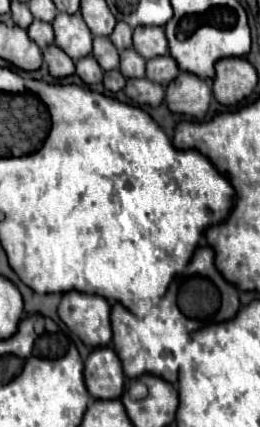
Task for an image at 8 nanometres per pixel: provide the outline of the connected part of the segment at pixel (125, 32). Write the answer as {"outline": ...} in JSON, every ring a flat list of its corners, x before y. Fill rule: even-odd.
{"outline":[[117,23,115,31,111,33,111,41,115,43,115,47,119,51,131,47,131,37,133,37,133,29,127,23]]}

